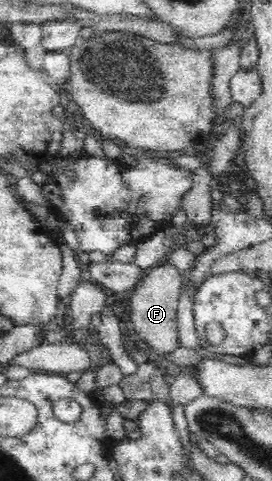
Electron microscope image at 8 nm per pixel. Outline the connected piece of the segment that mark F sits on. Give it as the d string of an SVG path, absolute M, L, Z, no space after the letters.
M163 261L149 269L142 283L138 283L134 288L130 310L134 330L138 339L148 344L153 350L152 353L160 357L174 354L181 347L177 327L177 309L184 285L184 279L176 267Z

